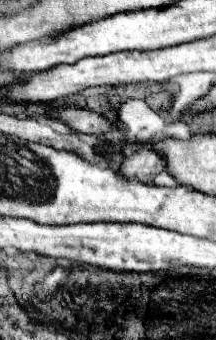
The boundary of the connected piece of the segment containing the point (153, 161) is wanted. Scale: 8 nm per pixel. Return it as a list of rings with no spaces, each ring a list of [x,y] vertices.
[[[151,145],[139,147],[133,155],[125,157],[125,161],[121,163],[121,173],[125,177],[137,177],[143,183],[151,183],[153,177],[165,169],[167,169],[165,157]]]

